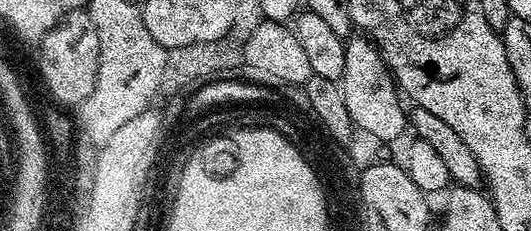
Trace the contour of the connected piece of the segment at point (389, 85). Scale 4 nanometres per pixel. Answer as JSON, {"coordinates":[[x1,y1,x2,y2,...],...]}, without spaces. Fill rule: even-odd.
{"coordinates":[[355,34,346,41,345,74,341,81,345,107,356,129,359,128,376,141,395,142,395,139,409,128,409,116,403,113,404,101,395,83,395,77,381,58,378,48,362,34]]}

